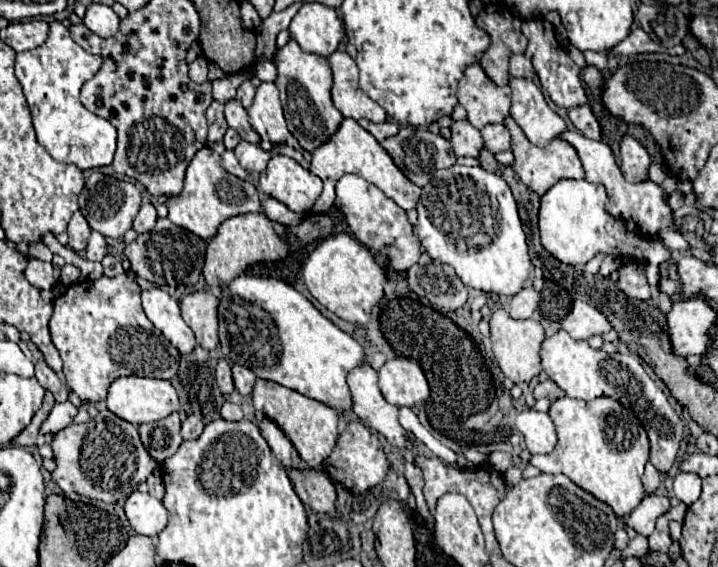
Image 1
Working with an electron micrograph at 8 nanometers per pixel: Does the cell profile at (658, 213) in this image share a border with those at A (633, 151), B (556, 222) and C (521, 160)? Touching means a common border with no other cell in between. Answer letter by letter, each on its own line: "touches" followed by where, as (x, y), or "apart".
A: touches (624, 176)
B: touches (612, 215)
C: touches (577, 154)

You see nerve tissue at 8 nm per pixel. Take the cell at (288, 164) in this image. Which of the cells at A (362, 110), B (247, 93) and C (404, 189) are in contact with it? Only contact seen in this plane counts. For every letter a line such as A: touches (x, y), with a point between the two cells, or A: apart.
A: apart
B: apart
C: touches (315, 174)

